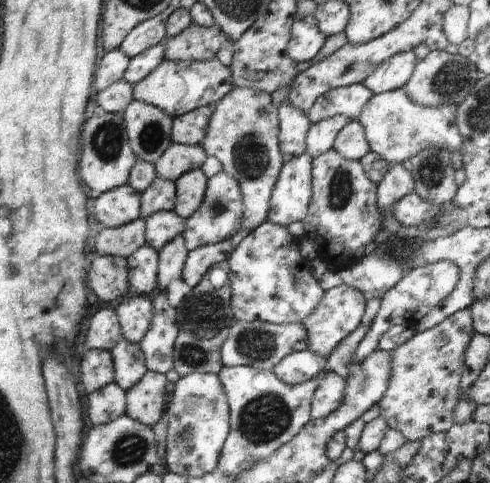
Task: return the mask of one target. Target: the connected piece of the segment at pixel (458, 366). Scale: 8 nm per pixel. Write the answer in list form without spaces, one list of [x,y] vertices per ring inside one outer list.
[[[470,309],[457,311],[432,329],[416,335],[396,347],[392,357],[392,377],[384,393],[380,417],[388,428],[400,431],[408,441],[420,441],[432,433],[444,433],[454,423],[454,409],[460,401],[460,379],[464,369],[466,347],[474,335]]]

